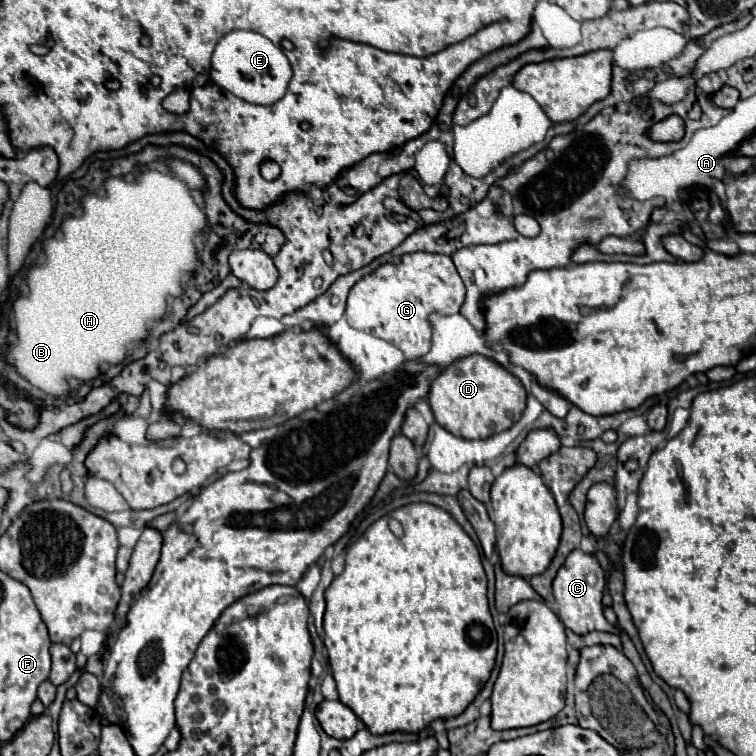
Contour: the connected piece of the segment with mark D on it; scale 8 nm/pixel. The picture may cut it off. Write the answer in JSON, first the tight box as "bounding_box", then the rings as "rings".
{"bounding_box":[429,354,527,440],"rings":[[[473,354],[449,364],[443,374],[431,384],[429,406],[441,428],[447,428],[453,436],[463,436],[465,440],[483,440],[493,434],[509,430],[519,422],[525,410],[527,392],[521,382],[495,362]]]}

